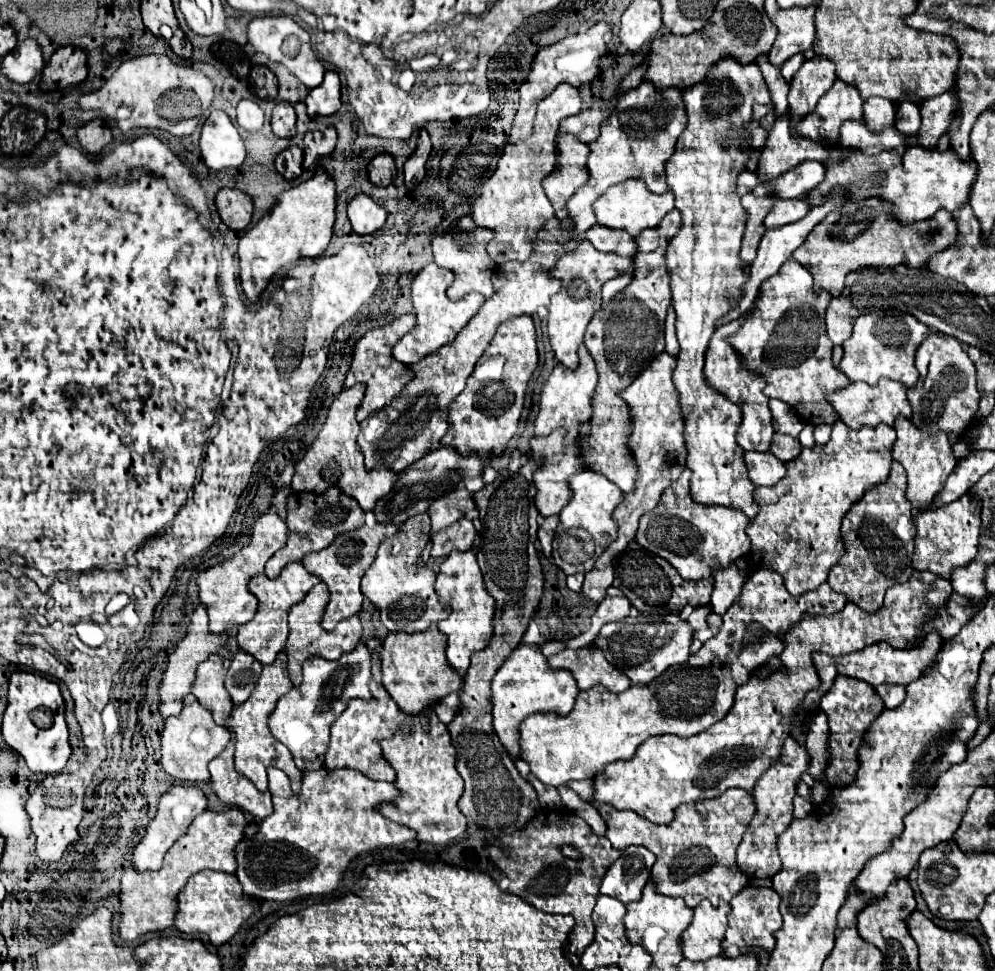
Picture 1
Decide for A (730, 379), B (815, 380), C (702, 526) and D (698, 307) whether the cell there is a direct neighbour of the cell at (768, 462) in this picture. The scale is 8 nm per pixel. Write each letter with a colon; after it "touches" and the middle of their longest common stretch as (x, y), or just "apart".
A: touches (757, 450)
B: apart
C: apart
D: touches (747, 470)

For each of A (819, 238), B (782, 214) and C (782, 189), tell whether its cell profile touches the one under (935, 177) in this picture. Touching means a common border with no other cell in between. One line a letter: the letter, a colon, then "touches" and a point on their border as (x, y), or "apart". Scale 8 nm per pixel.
A: touches (892, 210)
B: touches (806, 202)
C: touches (819, 183)

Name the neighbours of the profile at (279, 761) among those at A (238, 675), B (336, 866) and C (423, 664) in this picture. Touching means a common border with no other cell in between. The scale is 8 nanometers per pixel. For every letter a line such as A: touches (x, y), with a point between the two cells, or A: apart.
A: touches (253, 688)
B: touches (287, 776)
C: apart

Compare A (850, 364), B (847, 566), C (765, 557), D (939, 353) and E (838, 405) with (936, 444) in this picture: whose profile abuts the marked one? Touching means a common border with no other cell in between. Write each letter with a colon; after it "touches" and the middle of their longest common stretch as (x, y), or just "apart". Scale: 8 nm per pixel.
A: apart
B: touches (906, 484)
C: touches (893, 442)
D: touches (926, 432)
E: touches (901, 416)

